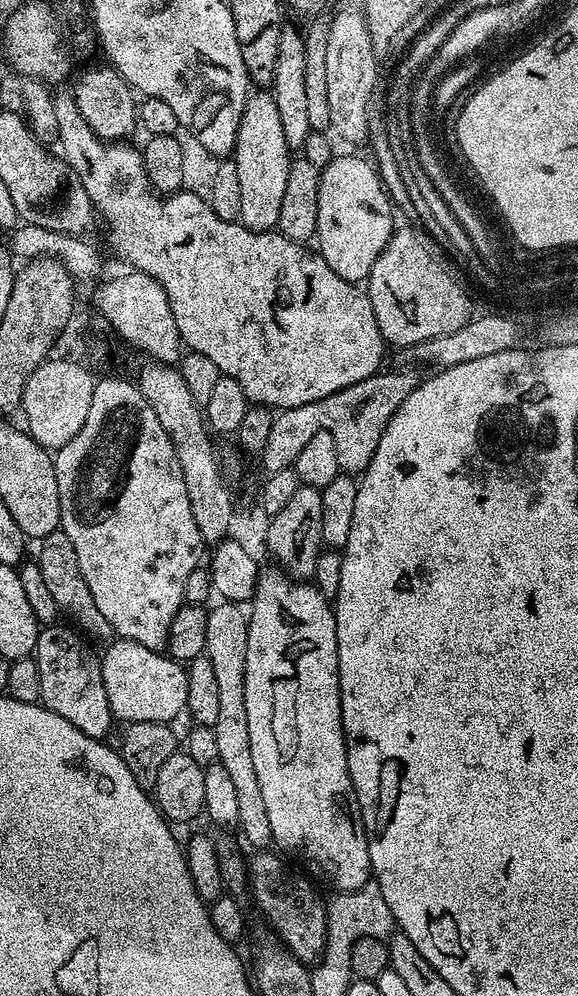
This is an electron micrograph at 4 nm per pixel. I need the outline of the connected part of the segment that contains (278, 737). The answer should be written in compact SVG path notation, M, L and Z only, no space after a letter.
M279 566L266 567L259 573L256 591L250 599L248 612L248 633L246 634L246 722L250 725L250 750L254 757L254 771L258 774L258 786L262 786L262 798L266 814L270 817L272 844L281 853L297 856L314 875L325 880L336 892L357 892L363 884L369 883L372 867L368 839L360 817L360 807L350 782L348 769L348 742L344 738L344 727L340 717L340 675L338 674L338 642L336 641L336 614L329 597L317 590L315 583L292 579Z

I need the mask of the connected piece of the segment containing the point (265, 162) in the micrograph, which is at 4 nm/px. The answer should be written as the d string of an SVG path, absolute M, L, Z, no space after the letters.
M253 91L246 100L237 130L234 159L238 168L239 193L242 194L239 223L255 232L273 231L282 211L282 197L286 194L290 149L286 134L282 134L282 117L278 115L271 91Z

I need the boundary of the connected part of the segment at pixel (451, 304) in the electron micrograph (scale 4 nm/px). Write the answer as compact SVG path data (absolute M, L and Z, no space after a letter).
M397 227L387 246L378 254L378 260L374 262L366 281L368 301L374 310L378 330L389 345L397 344L405 350L430 338L454 334L454 330L462 330L462 326L466 326L474 316L472 304L468 301L463 286L432 257L431 250L424 245L425 237L419 231L417 232Z

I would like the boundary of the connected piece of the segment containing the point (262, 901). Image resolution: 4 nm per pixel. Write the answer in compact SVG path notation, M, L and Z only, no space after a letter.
M260 850L256 857L246 864L247 887L252 890L252 900L256 908L265 916L267 927L287 945L300 960L315 962L324 952L326 942L325 901L300 876L295 876L272 850Z

